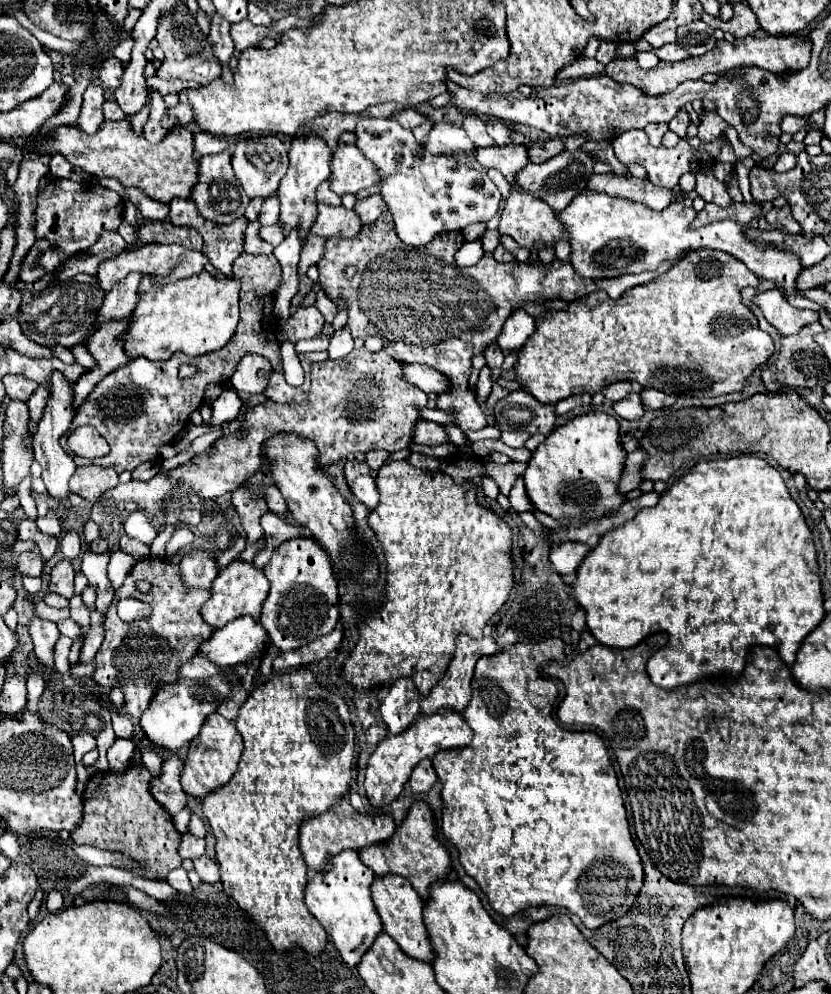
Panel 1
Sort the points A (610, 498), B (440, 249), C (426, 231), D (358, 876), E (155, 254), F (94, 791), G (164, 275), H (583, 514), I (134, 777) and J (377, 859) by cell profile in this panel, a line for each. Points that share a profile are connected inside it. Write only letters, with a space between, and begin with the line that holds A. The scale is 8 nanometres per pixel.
A H
B
C
D
E G
F I
J

